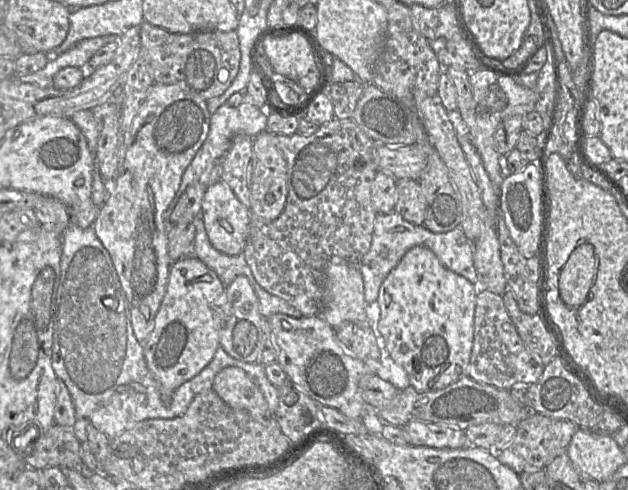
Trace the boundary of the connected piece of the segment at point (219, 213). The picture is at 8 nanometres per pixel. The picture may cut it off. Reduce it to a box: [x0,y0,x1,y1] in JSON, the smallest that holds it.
[200,181,252,255]

